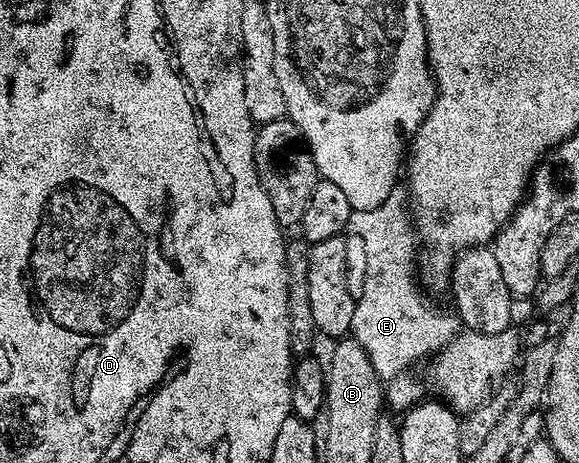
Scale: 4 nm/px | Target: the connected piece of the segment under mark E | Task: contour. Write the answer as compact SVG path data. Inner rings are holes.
M397 186L382 206L353 212L347 231L360 239L364 251L364 281L360 288L358 284L350 336L366 350L366 358L370 358L370 366L374 366L381 381L389 382L427 352L438 353L461 333L462 325L451 311L435 308L423 296L418 283L418 233L403 187Z

